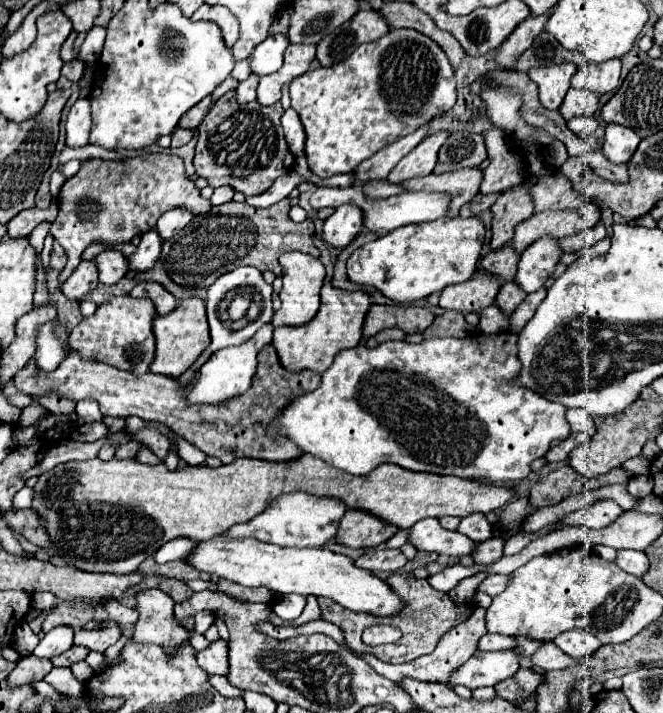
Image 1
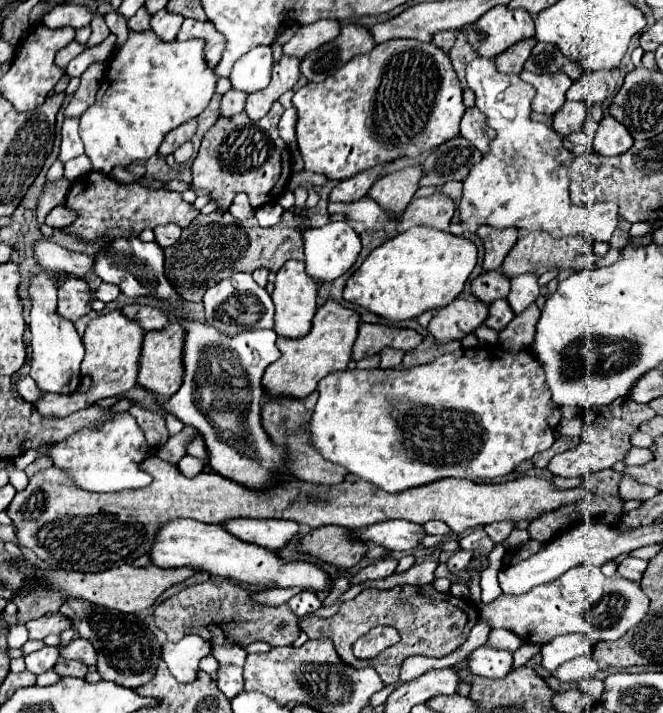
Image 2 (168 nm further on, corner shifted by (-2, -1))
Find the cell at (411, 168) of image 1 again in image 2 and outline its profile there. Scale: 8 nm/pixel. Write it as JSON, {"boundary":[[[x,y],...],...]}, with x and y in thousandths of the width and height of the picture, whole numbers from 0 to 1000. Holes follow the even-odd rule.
{"boundary":[[[632,231],[569,251],[557,265],[554,276],[569,282],[590,302],[605,302],[614,293],[614,285],[623,279],[629,257],[632,257]]]}

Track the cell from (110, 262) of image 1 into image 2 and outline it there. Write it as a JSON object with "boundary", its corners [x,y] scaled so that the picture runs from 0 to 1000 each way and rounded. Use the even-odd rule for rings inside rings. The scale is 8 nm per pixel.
{"boundary":[[[62,335],[59,341],[53,341],[50,358],[53,358],[56,372],[71,380],[92,380],[92,383],[104,383],[113,388],[125,388],[128,383],[137,380],[140,360],[101,352],[74,335]]]}

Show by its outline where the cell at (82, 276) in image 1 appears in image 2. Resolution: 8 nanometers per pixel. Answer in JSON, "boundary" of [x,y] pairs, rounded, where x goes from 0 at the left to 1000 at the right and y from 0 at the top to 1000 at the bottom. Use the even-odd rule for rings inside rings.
{"boundary":[[[107,388],[95,394],[95,400],[89,400],[86,439],[95,447],[113,453],[116,447],[122,447],[137,436],[137,422],[140,422],[140,411],[131,403],[131,397],[119,388]]]}

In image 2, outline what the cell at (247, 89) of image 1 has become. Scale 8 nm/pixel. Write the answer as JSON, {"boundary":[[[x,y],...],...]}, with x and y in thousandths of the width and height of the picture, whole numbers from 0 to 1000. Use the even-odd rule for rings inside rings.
{"boundary":[[[360,128],[339,130],[333,139],[333,147],[330,147],[330,161],[333,164],[351,164],[351,161],[363,158],[370,139],[373,139],[373,133],[363,133]]]}

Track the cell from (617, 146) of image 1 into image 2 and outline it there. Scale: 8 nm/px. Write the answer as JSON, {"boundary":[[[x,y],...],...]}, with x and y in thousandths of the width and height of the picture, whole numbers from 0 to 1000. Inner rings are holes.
{"boundary":[[[922,161],[906,167],[897,189],[897,212],[903,217],[919,217],[919,220],[937,217],[952,203],[955,203],[955,195],[934,170],[928,170]]]}

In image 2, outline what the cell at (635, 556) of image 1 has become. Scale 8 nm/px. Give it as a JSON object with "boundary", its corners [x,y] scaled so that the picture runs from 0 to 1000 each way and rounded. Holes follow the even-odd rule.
{"boundary":[[[943,781],[934,787],[931,792],[931,804],[949,815],[958,815],[964,818],[970,804],[976,798],[976,787],[967,787],[967,784],[958,784],[958,781]]]}

